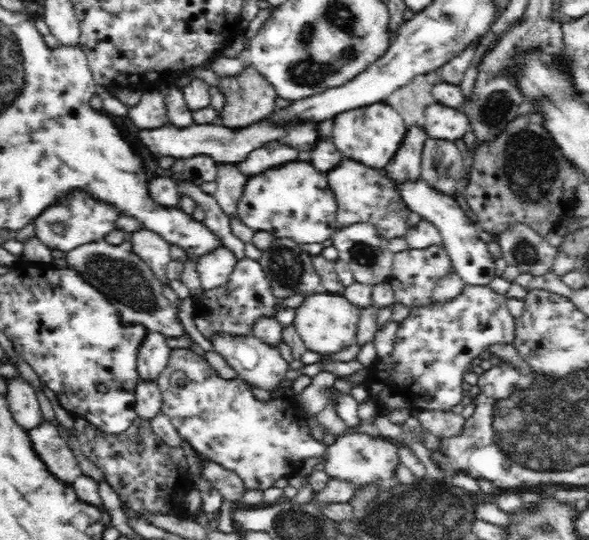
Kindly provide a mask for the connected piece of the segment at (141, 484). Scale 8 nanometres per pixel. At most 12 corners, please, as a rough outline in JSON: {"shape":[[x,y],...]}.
{"shape":[[74,415],[84,457],[125,510],[177,518],[195,489],[183,448],[137,415],[110,434]]}

